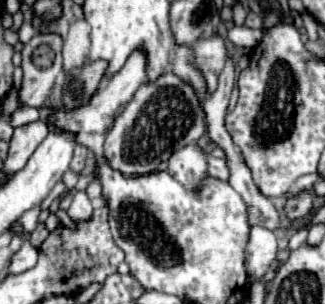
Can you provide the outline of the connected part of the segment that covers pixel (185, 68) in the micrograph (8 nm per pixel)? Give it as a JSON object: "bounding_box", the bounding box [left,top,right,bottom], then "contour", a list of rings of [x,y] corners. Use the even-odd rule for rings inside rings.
{"bounding_box":[174,46,206,98],"contour":[[[174,46],[174,74],[180,76],[182,80],[190,82],[196,90],[196,94],[200,98],[206,96],[206,82],[200,74],[198,68],[192,66],[192,60],[194,60],[194,54],[192,54],[192,48],[190,46]]]}

